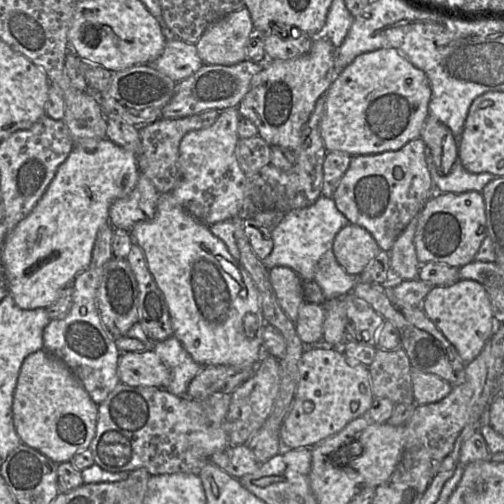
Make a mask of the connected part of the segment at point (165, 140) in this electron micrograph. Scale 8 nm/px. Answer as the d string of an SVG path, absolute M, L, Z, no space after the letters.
M209 109L202 113L177 119L160 118L153 123L139 126L141 150L138 155L138 168L156 187L158 192L168 193L181 180L179 169L179 145L188 132L210 127L215 123L221 111Z

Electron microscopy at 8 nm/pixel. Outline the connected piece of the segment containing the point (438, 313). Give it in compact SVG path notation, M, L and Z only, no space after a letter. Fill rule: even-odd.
M459 279L450 285L434 286L424 298L421 307L466 364L480 354L496 328L486 287L475 280Z

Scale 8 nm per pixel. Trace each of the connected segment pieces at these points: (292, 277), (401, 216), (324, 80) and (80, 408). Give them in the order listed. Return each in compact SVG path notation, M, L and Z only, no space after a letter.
M283 266L270 269L269 275L281 308L296 323L299 308L305 302L302 279L294 270Z
M419 137L409 141L399 150L352 156L348 169L336 187L333 200L337 209L348 219L349 223L367 229L381 250L388 252L391 250L399 234L413 218L418 217L426 201L436 193L426 163L425 147L426 144Z
M315 37L311 51L288 60L266 60L261 72L254 76L249 92L237 106L242 118L250 119L270 146L296 150L301 144L304 124L315 104L335 79L336 48L325 37Z
M41 350L29 355L22 364L12 415L22 444L60 464L70 462L75 454L89 449L96 433L98 405L62 360Z

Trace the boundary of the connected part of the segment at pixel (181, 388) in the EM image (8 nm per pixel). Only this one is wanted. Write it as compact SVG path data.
M136 323L125 337L138 339L152 349L171 372L171 382L166 390L173 395L186 397L191 381L204 367L194 361L174 335L167 340L153 342L148 338L141 324Z

